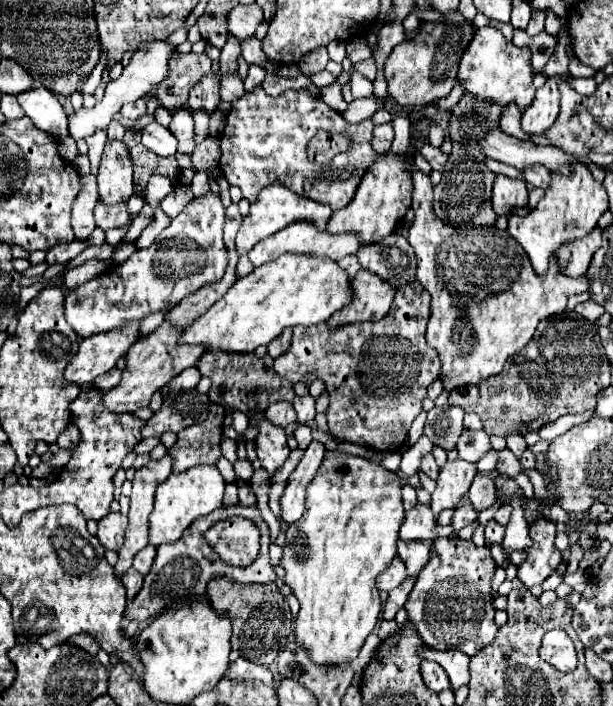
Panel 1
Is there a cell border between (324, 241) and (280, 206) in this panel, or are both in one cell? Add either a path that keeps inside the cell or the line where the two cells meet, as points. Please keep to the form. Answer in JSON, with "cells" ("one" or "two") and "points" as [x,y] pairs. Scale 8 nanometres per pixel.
{"cells":"two","points":[[261,242],[263,239],[277,234],[277,231],[284,230],[285,227],[294,222],[313,222],[314,226],[318,226],[320,230],[326,230]]}

